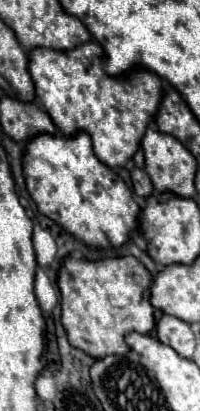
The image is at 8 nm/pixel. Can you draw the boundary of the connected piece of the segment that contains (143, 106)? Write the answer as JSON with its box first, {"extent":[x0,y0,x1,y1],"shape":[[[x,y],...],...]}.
{"extent":[28,40,162,168],"shape":[[[90,40],[72,50],[34,48],[28,52],[28,70],[36,86],[36,102],[50,114],[62,134],[84,130],[92,138],[96,156],[110,168],[124,166],[140,146],[140,140],[154,120],[162,96],[162,80],[144,68],[124,76],[108,76],[102,68],[100,44]]]}

